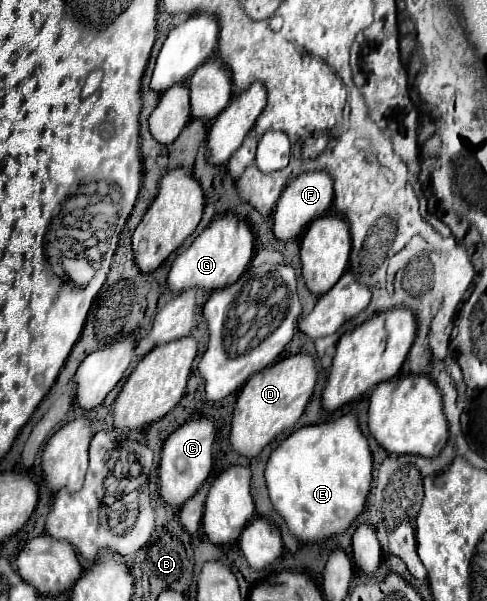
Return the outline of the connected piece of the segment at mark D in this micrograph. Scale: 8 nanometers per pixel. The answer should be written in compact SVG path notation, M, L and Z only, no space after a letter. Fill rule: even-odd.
M291 354L267 370L253 374L243 386L231 422L229 440L235 452L245 456L257 456L277 434L293 428L303 414L317 382L317 366L309 354Z

